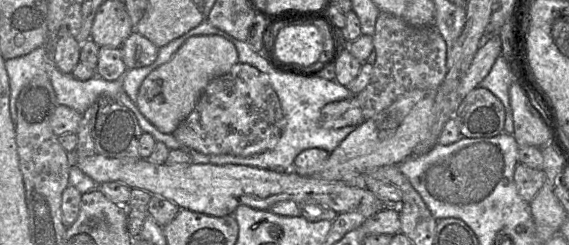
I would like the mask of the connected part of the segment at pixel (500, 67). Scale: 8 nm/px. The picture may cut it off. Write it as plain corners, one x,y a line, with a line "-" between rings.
499,55
488,75
478,85
478,87
488,89
502,102
505,110
505,122
502,133
510,135
514,133
514,122
509,100
509,88
514,82
513,67
504,56

